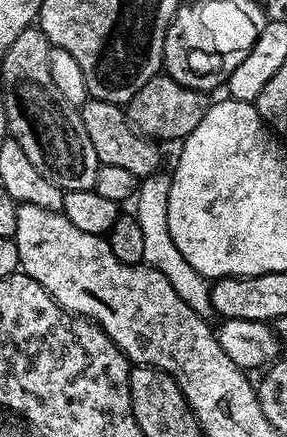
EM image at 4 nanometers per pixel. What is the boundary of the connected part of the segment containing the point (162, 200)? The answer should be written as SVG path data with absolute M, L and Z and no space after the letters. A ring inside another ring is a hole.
M164 173L147 175L136 187L136 218L140 230L144 233L144 263L155 271L168 277L168 285L176 289L176 297L184 301L197 315L210 317L214 315L214 306L210 300L211 280L205 279L188 261L184 261L184 253L176 249L176 241L172 241L172 233L168 233L168 193L170 192L170 175Z

